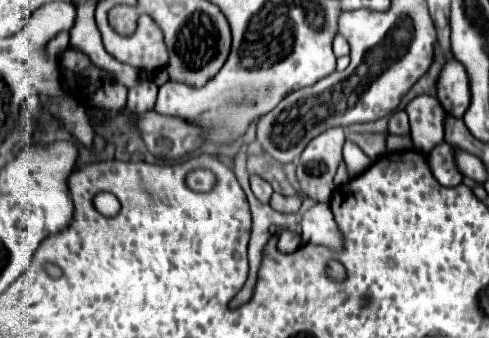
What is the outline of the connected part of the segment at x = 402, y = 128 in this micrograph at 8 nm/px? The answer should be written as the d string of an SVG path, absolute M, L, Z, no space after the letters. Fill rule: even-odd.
M397 110L389 120L389 132L397 136L407 136L410 133L409 118L405 110Z

